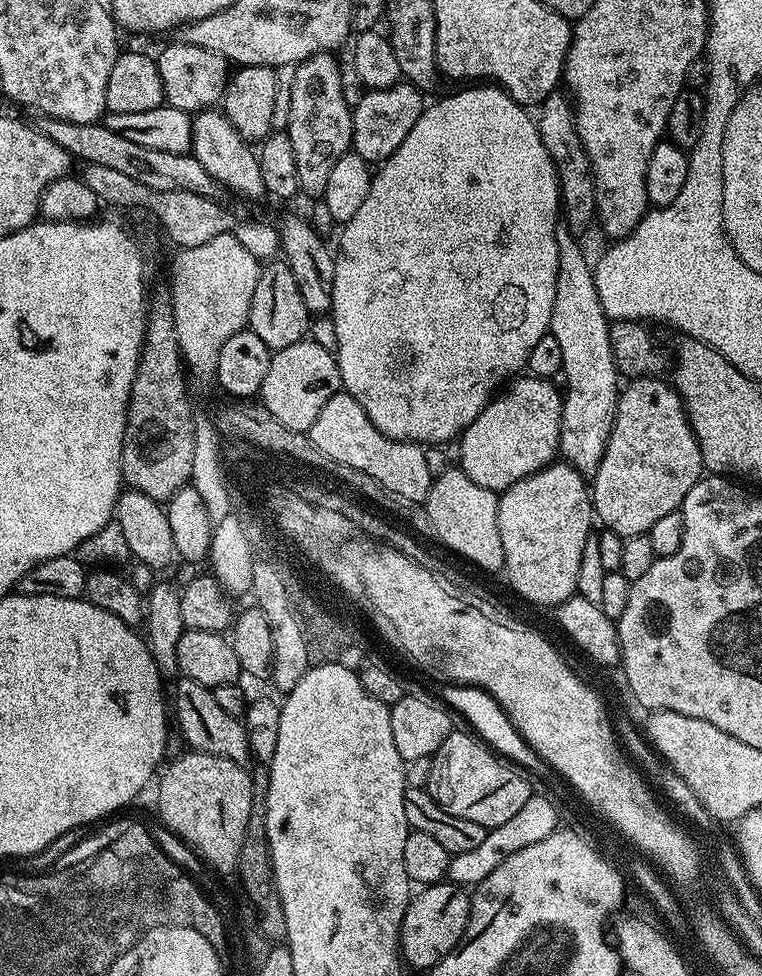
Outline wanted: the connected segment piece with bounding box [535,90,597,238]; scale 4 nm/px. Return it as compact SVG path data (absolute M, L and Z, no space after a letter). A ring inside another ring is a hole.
M563 91L551 92L538 105L535 117L536 129L542 138L542 146L546 146L546 154L556 167L556 177L560 180L560 202L562 218L569 223L572 235L580 238L588 227L593 227L596 215L596 179L592 176L592 163L582 146L582 138L576 125L576 109ZM564 94L564 96L563 96ZM540 112L540 116L539 116Z

